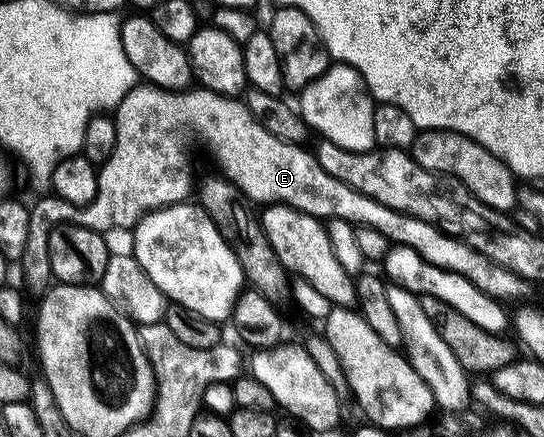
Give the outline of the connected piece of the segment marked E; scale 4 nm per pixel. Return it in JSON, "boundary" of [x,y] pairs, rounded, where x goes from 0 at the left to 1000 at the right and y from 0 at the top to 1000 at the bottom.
{"boundary":[[[250,195],[224,224],[221,240],[208,256],[206,270],[213,286],[213,341],[206,341],[206,359],[199,359],[199,368],[180,382],[180,430],[171,460],[153,481],[149,474],[118,460],[103,444],[86,442],[79,455],[59,465],[51,554],[44,561],[44,579],[37,595],[42,648],[39,654],[50,668],[55,664],[64,680],[75,680],[96,654],[92,600],[88,597],[88,542],[94,519],[108,510],[138,510],[182,533],[195,533],[195,526],[217,529],[222,519],[243,524],[259,506],[270,483],[287,483],[292,474],[313,471],[314,465],[347,458],[353,446],[353,428],[349,437],[349,346],[342,334],[349,327],[351,309],[353,316],[366,318],[379,334],[381,350],[393,362],[395,378],[408,389],[403,391],[406,407],[417,410],[428,428],[438,430],[461,467],[520,465],[524,474],[540,474],[546,483],[583,492],[594,506],[631,501],[658,519],[682,519],[702,533],[717,561],[765,570],[765,579],[772,579],[772,588],[779,588],[779,597],[787,597],[809,616],[846,625],[846,634],[868,643],[868,652],[875,652],[875,661],[882,661],[882,670],[897,670],[897,680],[917,689],[949,684],[965,670],[967,657],[971,659],[969,641],[926,616],[926,606],[912,606],[912,597],[904,597],[904,588],[890,588],[890,579],[868,570],[868,561],[860,561],[840,538],[820,538],[798,510],[779,506],[772,497],[757,497],[750,487],[735,487],[728,478],[713,478],[713,469],[699,469],[699,460],[632,423],[632,414],[618,414],[618,405],[610,405],[610,396],[596,396],[583,352],[575,343],[561,346],[564,341],[561,334],[515,323],[515,314],[500,314],[500,304],[493,304],[493,295],[485,295],[485,286],[478,286],[478,277],[471,277],[471,268],[452,247],[450,233],[443,224],[406,217],[377,204],[357,206],[307,208],[301,199]]]}

